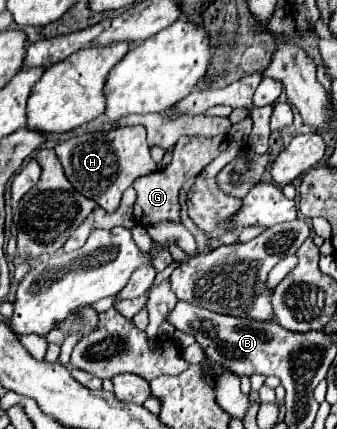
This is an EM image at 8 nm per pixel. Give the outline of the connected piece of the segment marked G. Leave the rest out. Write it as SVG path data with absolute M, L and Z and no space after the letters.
M180 137L174 145L174 159L166 169L154 171L146 177L140 177L134 181L136 189L136 203L134 203L134 219L138 225L156 225L160 221L174 221L180 223L180 203L178 203L178 191L182 183L190 175L198 175L206 165L210 165L228 145L224 143L224 137Z

